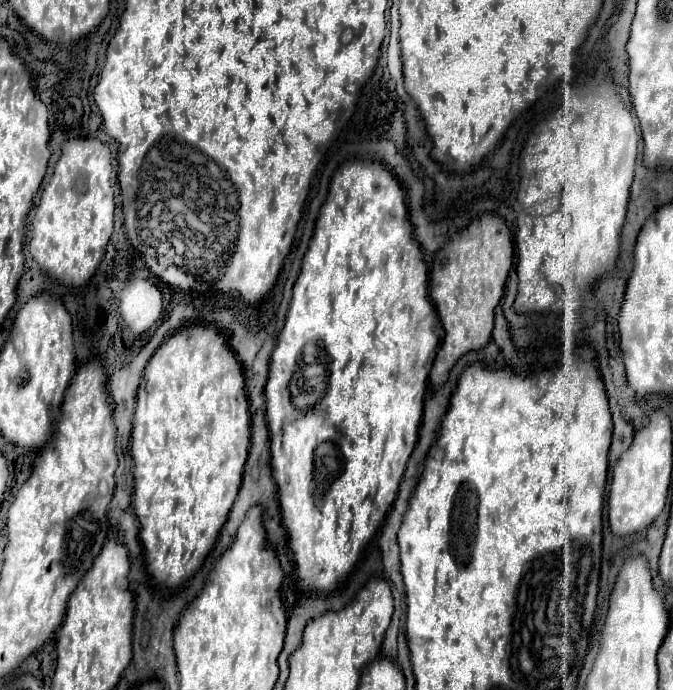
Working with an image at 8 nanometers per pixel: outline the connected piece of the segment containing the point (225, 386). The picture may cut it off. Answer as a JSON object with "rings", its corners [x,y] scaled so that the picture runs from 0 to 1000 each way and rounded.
{"rings":[[[273,474],[226,514],[217,529],[196,619],[199,717],[196,732],[208,755],[208,784],[220,833],[256,857],[285,839],[318,796],[327,767],[351,726],[371,642],[371,599],[360,532],[339,503],[339,491],[312,474]]]}

